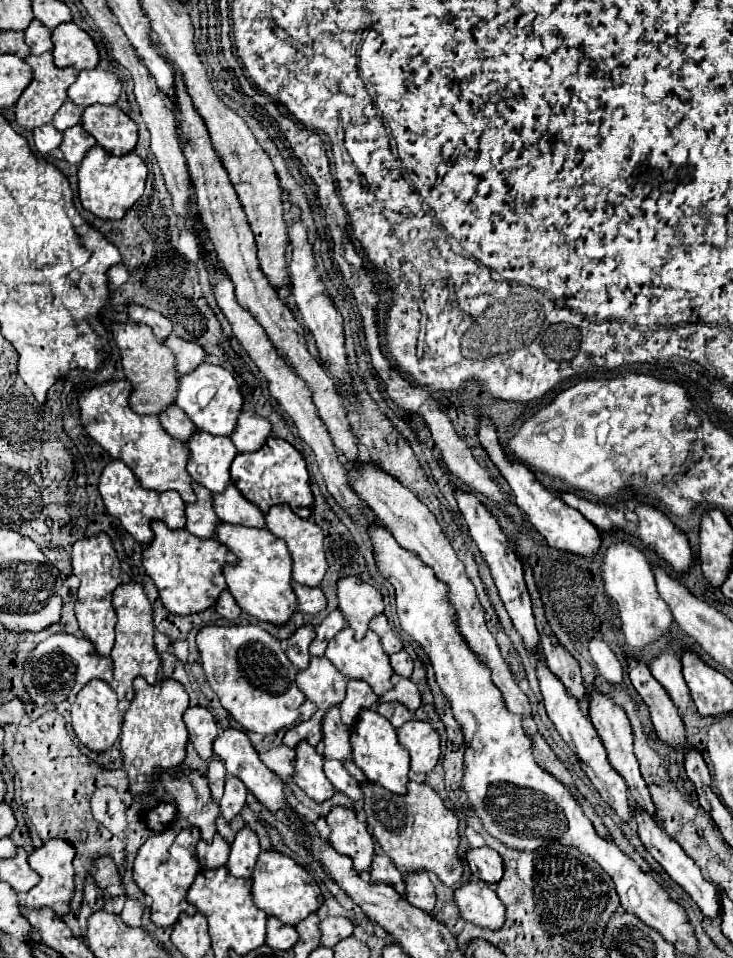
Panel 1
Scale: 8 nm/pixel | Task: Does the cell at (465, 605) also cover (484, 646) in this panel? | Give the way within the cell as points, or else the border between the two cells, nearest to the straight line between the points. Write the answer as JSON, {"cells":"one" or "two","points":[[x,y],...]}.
{"cells":"one","points":[[466,628]]}

